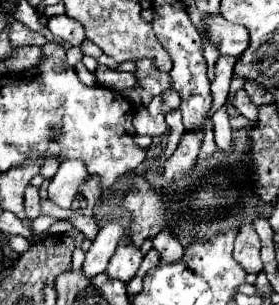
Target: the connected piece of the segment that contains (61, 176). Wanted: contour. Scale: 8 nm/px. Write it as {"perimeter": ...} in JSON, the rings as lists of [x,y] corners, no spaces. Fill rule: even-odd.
{"perimeter":[[[63,161],[59,165],[57,175],[51,179],[47,187],[49,201],[63,209],[69,209],[77,195],[77,187],[83,183],[83,179],[85,179],[85,165],[81,165],[79,161]]]}

